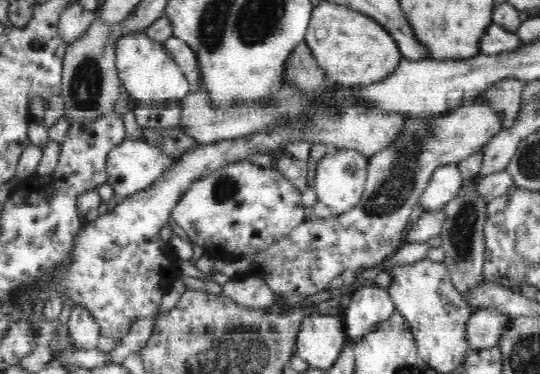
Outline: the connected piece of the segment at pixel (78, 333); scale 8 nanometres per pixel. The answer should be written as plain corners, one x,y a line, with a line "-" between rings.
84,306
73,308
67,325
67,335
77,349
89,350
98,346
100,326

